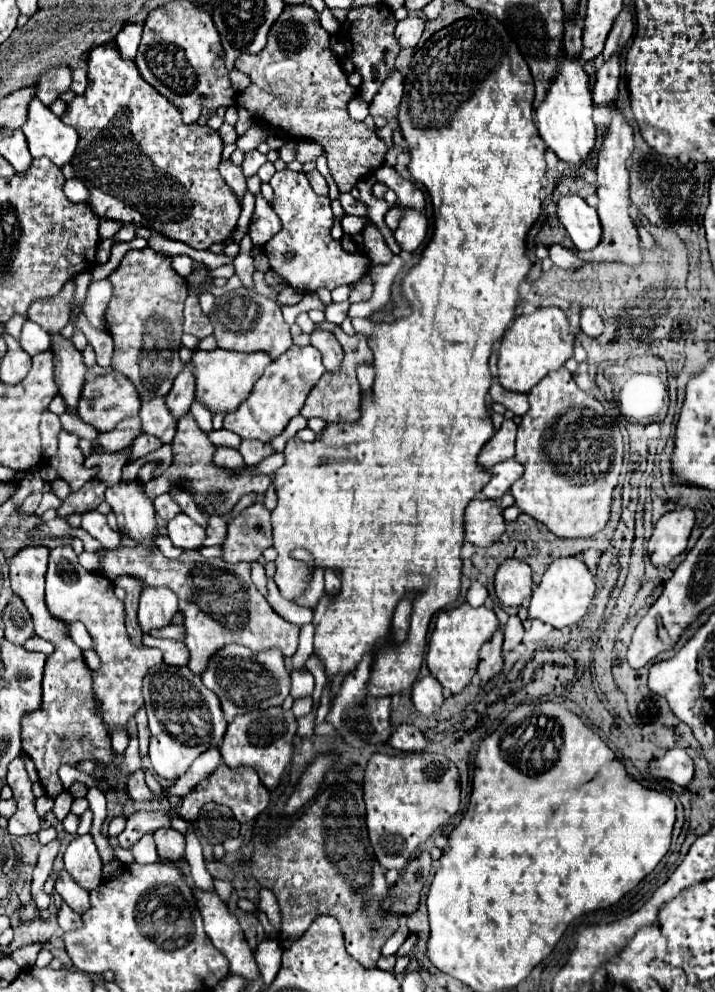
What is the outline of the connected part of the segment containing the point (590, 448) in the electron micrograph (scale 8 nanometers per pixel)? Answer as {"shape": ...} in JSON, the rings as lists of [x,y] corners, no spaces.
{"shape":[[[567,369],[549,373],[531,389],[529,411],[519,423],[515,459],[525,465],[523,477],[511,485],[515,503],[523,513],[543,523],[553,535],[559,539],[583,539],[599,533],[607,525],[613,489],[619,481],[623,463],[623,437],[617,423],[605,413],[603,405],[595,397],[583,393]]]}

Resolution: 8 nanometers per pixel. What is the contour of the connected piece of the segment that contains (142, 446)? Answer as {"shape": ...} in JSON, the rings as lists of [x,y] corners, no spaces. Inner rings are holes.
{"shape":[[[139,435],[139,437],[135,439],[135,445],[133,445],[131,461],[139,459],[139,457],[145,457],[145,455],[149,455],[151,451],[157,451],[161,445],[163,445],[163,443],[161,443],[157,437],[153,437],[153,435]]]}

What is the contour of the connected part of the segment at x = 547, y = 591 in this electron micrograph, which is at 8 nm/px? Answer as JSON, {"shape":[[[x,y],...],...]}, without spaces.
{"shape":[[[561,557],[549,565],[541,583],[531,595],[529,617],[553,625],[555,629],[569,627],[577,623],[585,613],[595,595],[595,575],[577,557]]]}

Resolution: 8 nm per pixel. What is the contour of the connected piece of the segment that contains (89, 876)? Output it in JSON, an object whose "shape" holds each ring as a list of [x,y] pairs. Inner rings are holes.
{"shape":[[[91,835],[75,837],[65,851],[65,869],[87,891],[101,883],[101,857]]]}

